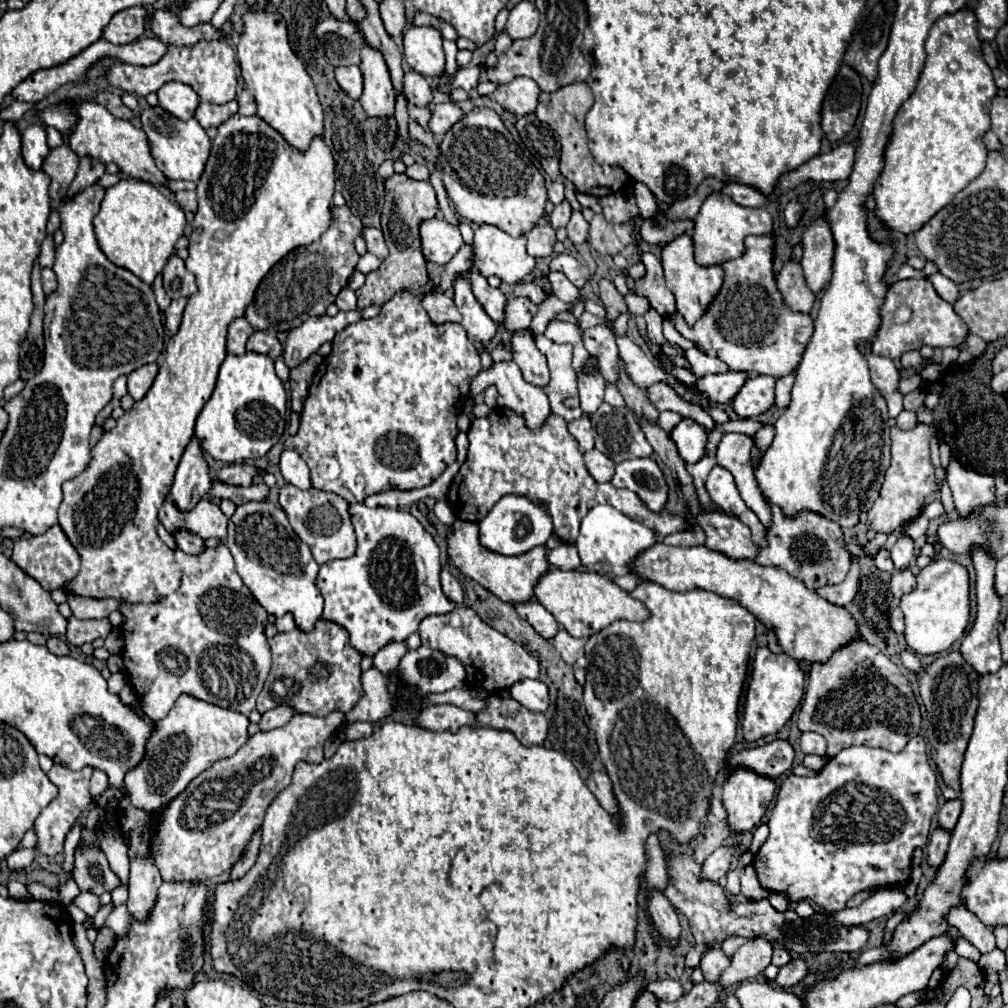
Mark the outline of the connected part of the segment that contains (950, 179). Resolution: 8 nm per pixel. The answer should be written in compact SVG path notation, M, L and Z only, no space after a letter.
M963 8L937 20L925 50L925 66L913 94L895 114L885 164L873 186L875 218L883 228L905 236L921 230L985 170L987 148L981 136L991 128L989 104L997 92L991 68L981 56L971 10Z

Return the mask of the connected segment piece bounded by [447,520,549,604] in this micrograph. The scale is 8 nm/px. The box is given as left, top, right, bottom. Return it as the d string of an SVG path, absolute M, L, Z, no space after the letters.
M455 520L453 530L447 534L447 554L451 562L469 578L479 582L483 588L493 592L497 598L509 604L519 604L521 600L533 598L533 586L549 570L549 564L545 564L545 546L533 548L519 556L503 556L497 552L491 552L479 542L479 526L477 522L465 522Z

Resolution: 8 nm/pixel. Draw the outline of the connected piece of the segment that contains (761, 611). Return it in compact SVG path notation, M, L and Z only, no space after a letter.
M657 542L631 562L631 572L641 580L659 584L667 590L687 592L693 588L705 588L719 596L737 600L753 612L761 624L777 634L783 652L795 660L825 664L833 652L861 638L859 624L849 610L821 600L817 592L809 590L801 580L793 578L785 570L765 568L753 560L729 560L707 546L679 548Z

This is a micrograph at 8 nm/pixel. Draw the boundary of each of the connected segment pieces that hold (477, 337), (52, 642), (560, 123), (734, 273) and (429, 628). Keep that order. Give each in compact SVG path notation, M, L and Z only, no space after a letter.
M459 274L453 282L455 290L455 306L463 316L463 328L467 330L467 336L477 348L485 348L487 342L495 336L495 322L487 316L485 308L479 304L471 290L471 280L467 274Z
M51 636L51 638L47 640L47 648L49 648L53 654L57 654L57 656L69 654L69 646L67 646L61 638L57 638L57 636Z
M573 82L555 92L541 92L535 114L541 122L547 122L561 138L561 174L567 180L571 180L579 192L601 198L601 196L607 196L613 192L615 174L617 174L617 190L627 188L631 184L631 178L621 168L617 168L617 172L607 172L605 166L595 162L595 158L587 146L587 132L585 132L585 114L589 112L591 106L593 106L591 88L585 82Z
M773 234L747 236L743 256L721 264L725 272L723 286L695 326L689 326L679 312L667 316L677 332L691 340L703 354L715 356L731 370L747 372L749 376L755 372L781 378L795 372L813 336L811 314L791 310L777 288L773 274L773 250Z
M457 608L457 612L427 616L419 624L419 636L423 646L441 650L447 656L455 656L467 666L467 688L501 692L527 678L539 678L537 658L533 658L521 644L485 624L471 608Z

